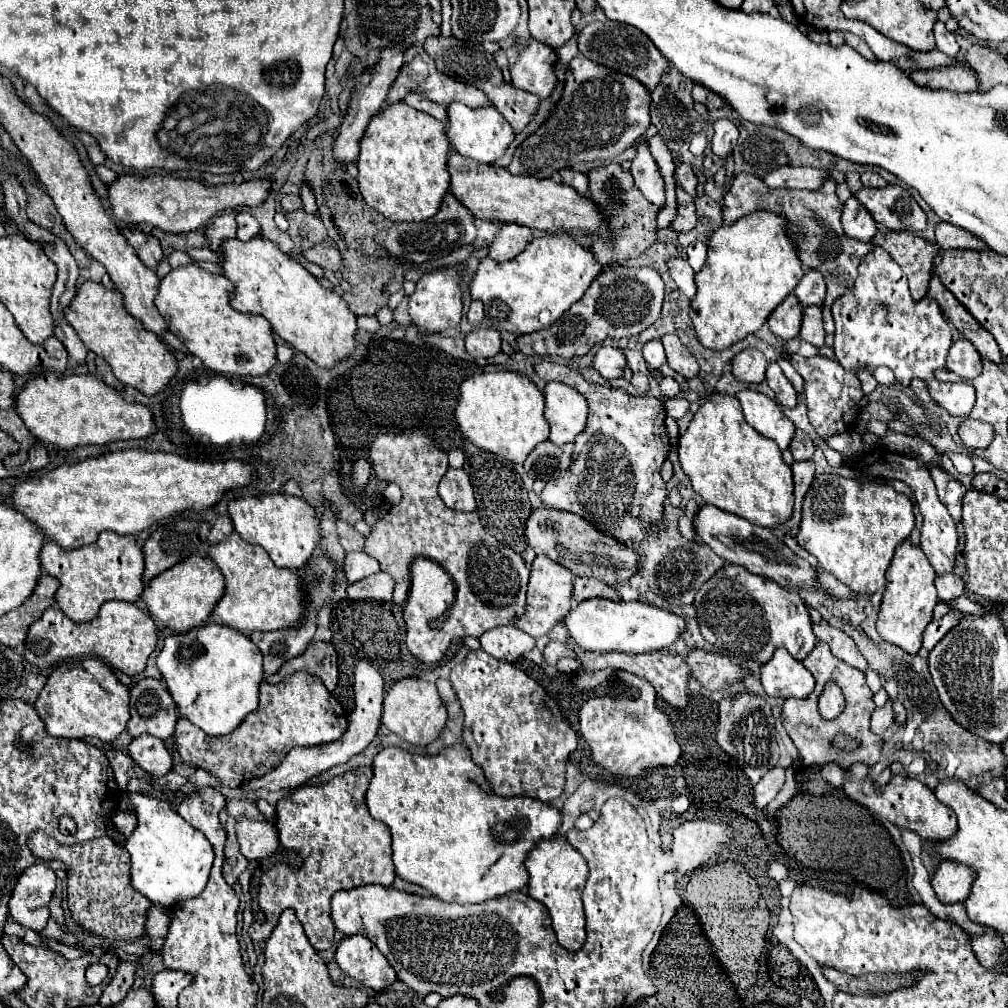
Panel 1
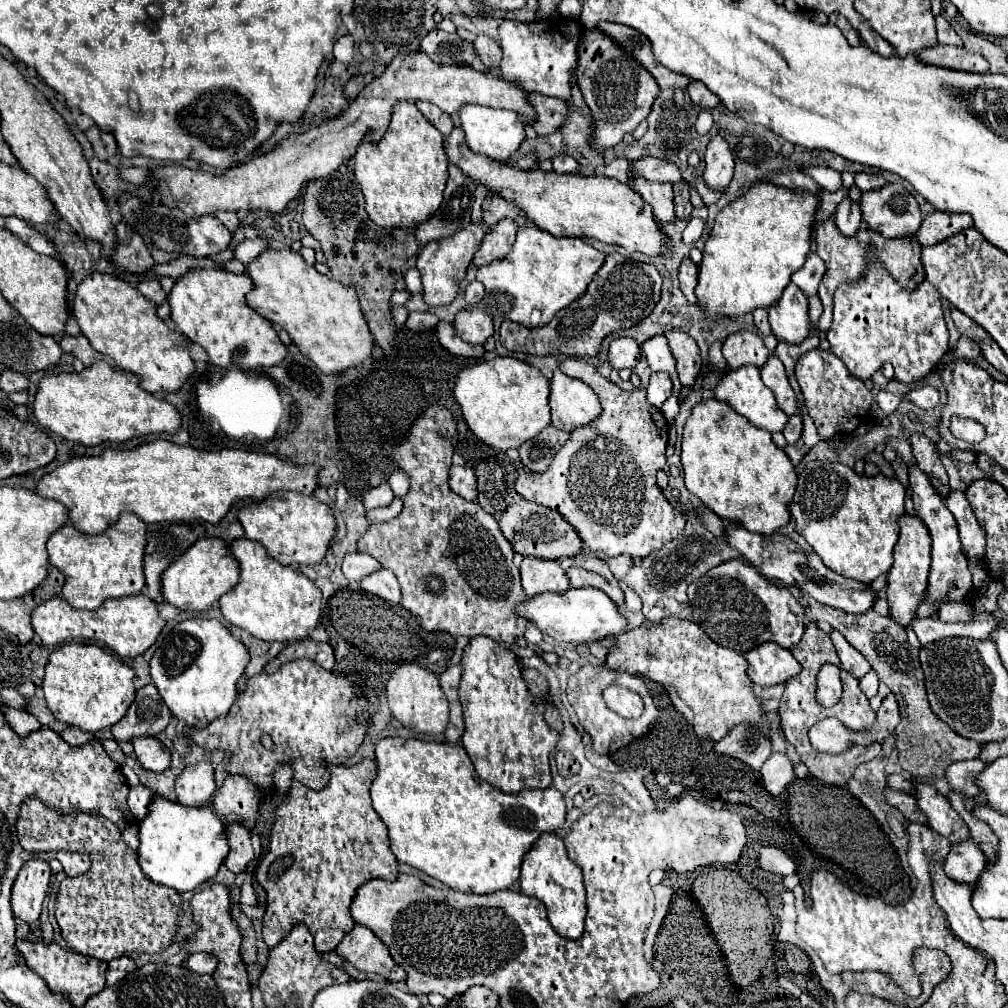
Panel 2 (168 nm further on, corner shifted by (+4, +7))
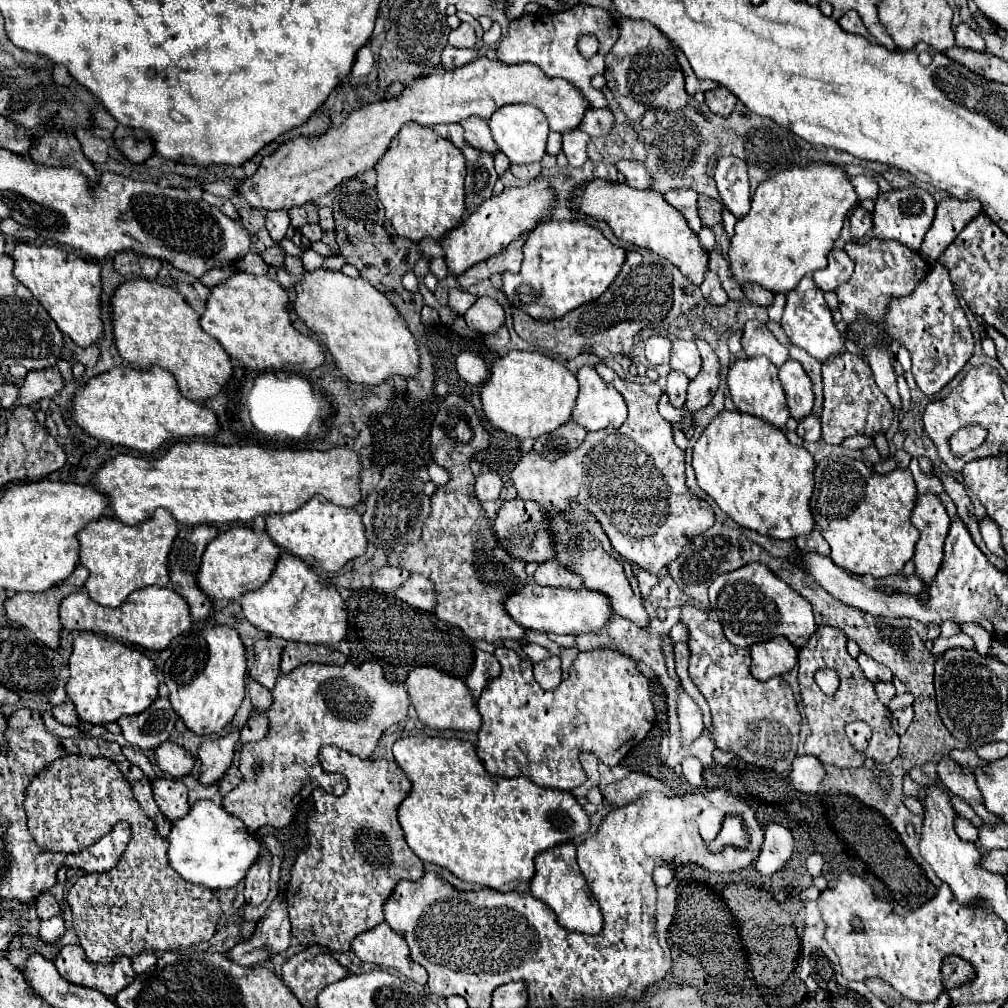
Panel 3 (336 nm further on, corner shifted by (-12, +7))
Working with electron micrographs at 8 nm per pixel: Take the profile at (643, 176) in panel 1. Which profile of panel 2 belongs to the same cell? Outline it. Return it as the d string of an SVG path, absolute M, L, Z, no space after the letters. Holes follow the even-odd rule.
M632 182L632 188L652 206L654 216L660 224L670 224L676 220L674 216L674 194L672 194L672 184L662 184L662 182Z

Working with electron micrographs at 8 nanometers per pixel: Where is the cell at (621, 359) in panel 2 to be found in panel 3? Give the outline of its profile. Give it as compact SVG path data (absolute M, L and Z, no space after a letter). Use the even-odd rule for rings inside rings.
M650 336L644 342L644 352L646 352L648 362L652 366L656 366L656 364L668 364L668 360L670 360L670 346L672 346L672 342L668 338Z

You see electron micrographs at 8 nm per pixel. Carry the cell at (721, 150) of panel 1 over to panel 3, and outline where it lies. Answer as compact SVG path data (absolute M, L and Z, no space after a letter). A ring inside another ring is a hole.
M724 156L718 160L714 174L722 204L732 210L736 218L750 210L750 184L748 184L748 164L736 156Z

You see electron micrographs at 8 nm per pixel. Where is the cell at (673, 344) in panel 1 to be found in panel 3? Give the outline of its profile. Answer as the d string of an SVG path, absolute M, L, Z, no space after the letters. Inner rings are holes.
M696 340L696 346L702 356L702 370L694 380L690 380L690 386L688 386L688 396L684 402L686 412L682 414L682 424L680 424L682 432L688 432L690 422L694 420L694 414L710 404L712 396L718 390L718 382L720 382L718 356L704 340Z

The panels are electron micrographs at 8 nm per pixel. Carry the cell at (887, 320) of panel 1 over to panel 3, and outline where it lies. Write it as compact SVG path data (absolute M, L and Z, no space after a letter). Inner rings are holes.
M940 263L932 266L932 270L910 296L892 298L882 322L872 322L870 318L856 320L848 326L846 336L856 344L864 358L868 348L884 350L894 342L904 346L912 356L912 374L924 394L936 394L942 390L962 370L974 350L968 320L954 294L948 270Z

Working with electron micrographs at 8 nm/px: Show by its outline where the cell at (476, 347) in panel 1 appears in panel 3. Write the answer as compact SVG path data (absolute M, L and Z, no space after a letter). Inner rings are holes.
M482 296L464 314L464 320L480 334L496 334L498 328L504 326L504 310L494 298Z

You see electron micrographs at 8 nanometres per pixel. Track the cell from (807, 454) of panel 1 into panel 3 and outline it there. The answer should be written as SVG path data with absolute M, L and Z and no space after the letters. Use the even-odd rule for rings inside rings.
M810 414L810 416L806 416L806 418L802 418L802 420L798 420L798 430L796 430L796 434L802 438L802 440L806 440L806 442L818 442L820 440L820 422L818 422L818 418L814 416L814 414Z

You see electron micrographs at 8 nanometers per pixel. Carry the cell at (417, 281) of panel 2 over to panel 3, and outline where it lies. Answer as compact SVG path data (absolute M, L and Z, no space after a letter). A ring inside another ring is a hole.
M434 258L434 260L430 262L430 272L438 278L438 282L442 282L442 280L448 276L448 268L446 268L446 264L444 264L442 258Z

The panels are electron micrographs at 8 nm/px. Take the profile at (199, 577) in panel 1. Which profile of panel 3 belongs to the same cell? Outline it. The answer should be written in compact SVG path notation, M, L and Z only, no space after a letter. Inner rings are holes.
M230 528L228 532L218 534L206 548L202 556L202 566L196 578L196 584L210 600L230 600L236 602L242 598L242 594L252 592L260 588L272 574L276 566L276 558L280 554L280 548L274 546L274 542L268 538L266 532L256 534L250 528Z

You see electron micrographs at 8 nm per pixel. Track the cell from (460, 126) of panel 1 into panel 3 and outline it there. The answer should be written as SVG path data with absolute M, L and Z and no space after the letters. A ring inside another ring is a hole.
M508 104L498 108L488 118L490 132L500 152L504 152L512 164L532 164L540 162L546 154L546 138L548 138L548 120L536 106L530 104Z

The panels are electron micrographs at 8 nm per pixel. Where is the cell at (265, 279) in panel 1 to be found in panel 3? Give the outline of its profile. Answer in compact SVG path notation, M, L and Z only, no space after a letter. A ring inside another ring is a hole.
M318 268L312 272L306 270L294 288L294 314L306 322L312 334L318 336L320 344L324 344L324 348L332 354L336 368L350 382L376 386L392 374L400 374L404 378L416 374L416 338L406 328L390 300L384 298L384 294L380 294L370 282L344 276L336 270Z

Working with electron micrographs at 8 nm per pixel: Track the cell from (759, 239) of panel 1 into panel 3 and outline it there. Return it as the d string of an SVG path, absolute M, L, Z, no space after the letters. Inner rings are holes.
M834 164L790 168L762 182L752 196L748 214L736 222L730 240L728 260L732 278L740 284L760 284L774 294L788 294L806 274L828 264L826 256L856 200L858 196L848 176Z

